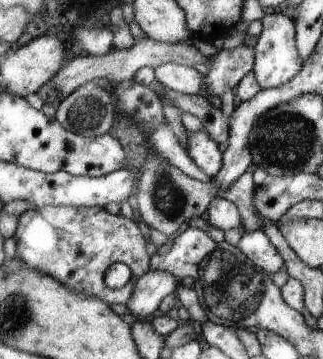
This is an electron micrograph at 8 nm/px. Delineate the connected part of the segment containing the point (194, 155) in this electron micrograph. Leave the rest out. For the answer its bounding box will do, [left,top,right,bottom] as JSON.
[187,128,222,180]

